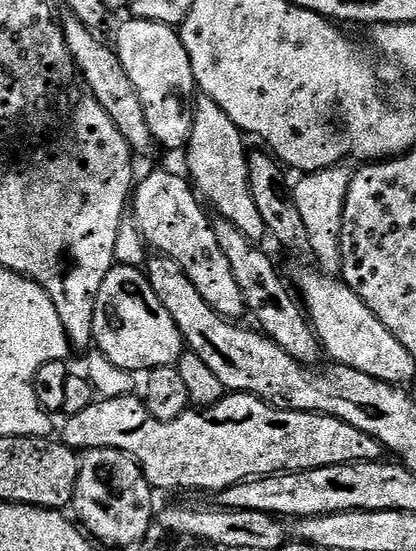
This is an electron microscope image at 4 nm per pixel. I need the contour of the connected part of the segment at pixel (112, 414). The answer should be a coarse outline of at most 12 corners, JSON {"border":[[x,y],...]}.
{"border":[[250,392],[154,418],[139,395],[63,421],[122,450],[153,489],[379,460],[380,443]]}

